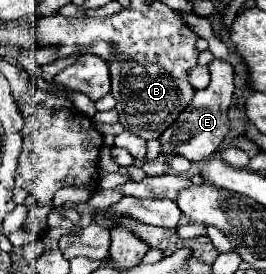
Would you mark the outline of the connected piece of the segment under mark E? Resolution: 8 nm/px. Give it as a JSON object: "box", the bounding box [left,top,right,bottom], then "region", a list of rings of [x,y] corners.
{"box":[142,60,234,176],"region":[[[214,60],[208,64],[212,80],[204,90],[198,90],[192,106],[188,106],[178,120],[164,130],[164,134],[160,136],[160,144],[162,144],[162,152],[156,160],[146,160],[142,164],[142,170],[146,172],[146,176],[162,176],[170,170],[168,160],[172,156],[184,156],[190,162],[202,162],[208,160],[216,148],[224,142],[224,138],[228,136],[230,130],[230,120],[228,120],[228,106],[232,102],[232,92],[234,92],[234,68],[230,62],[222,62],[222,60]]]}

